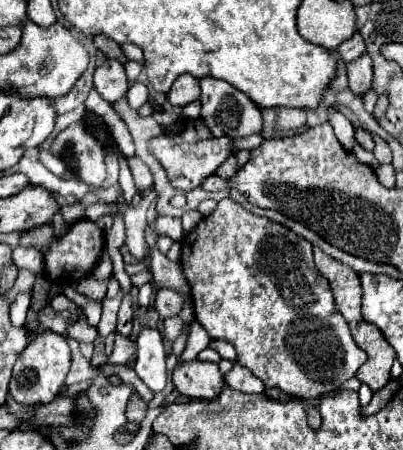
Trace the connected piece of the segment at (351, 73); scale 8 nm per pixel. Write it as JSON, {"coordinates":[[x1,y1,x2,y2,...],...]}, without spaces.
{"coordinates":[[363,54,359,60,351,62,347,66,347,80,349,80,349,88,353,90,355,96,363,96,369,92,369,86,371,86,371,76,373,76,373,70,371,70,371,58,367,54]]}

